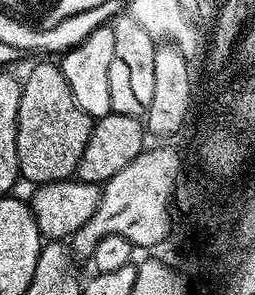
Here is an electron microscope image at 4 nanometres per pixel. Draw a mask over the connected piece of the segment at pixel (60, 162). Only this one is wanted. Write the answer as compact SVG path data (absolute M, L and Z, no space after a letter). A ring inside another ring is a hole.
M40 61L28 73L28 78L23 78L20 87L20 102L18 103L18 119L16 120L16 142L18 143L18 163L20 164L20 177L23 180L32 181L31 183L43 183L45 181L59 181L61 179L68 179L75 174L78 163L82 159L86 151L86 145L92 135L94 128L94 118L92 118L84 108L78 104L75 95L72 93L72 87L68 82L61 66L55 61Z

